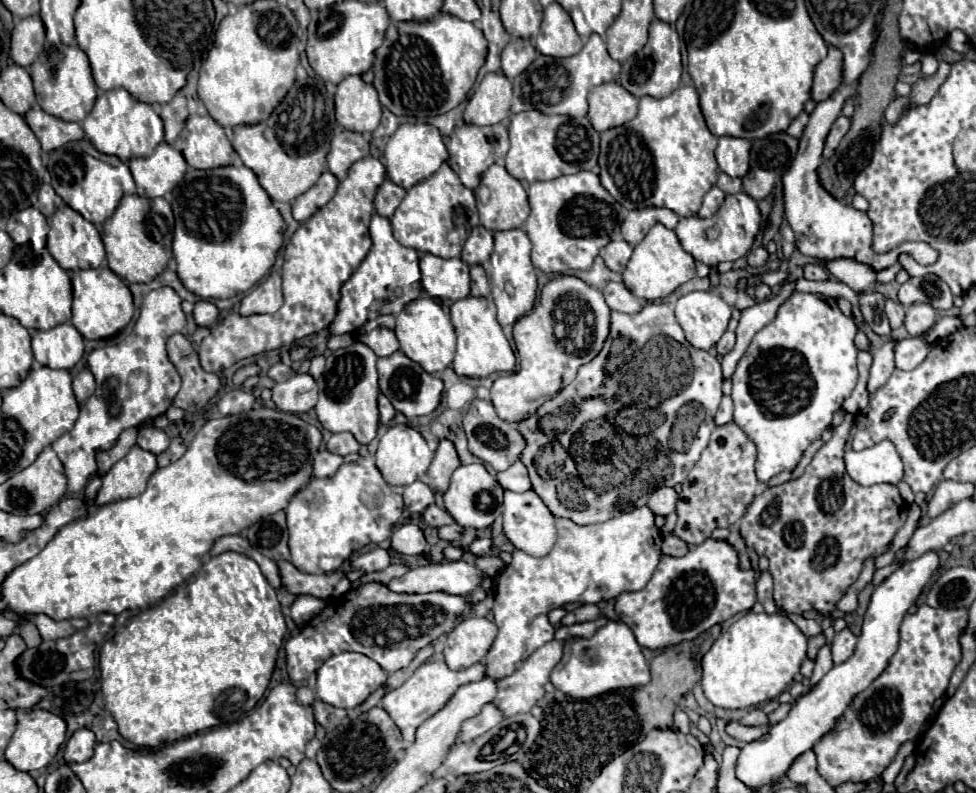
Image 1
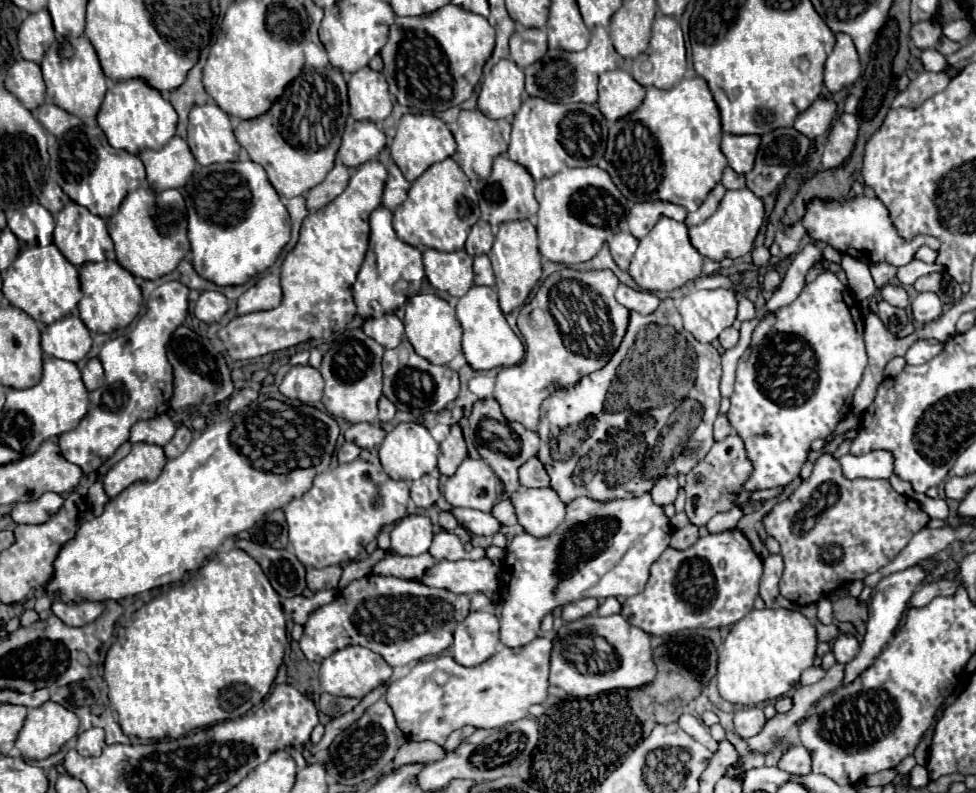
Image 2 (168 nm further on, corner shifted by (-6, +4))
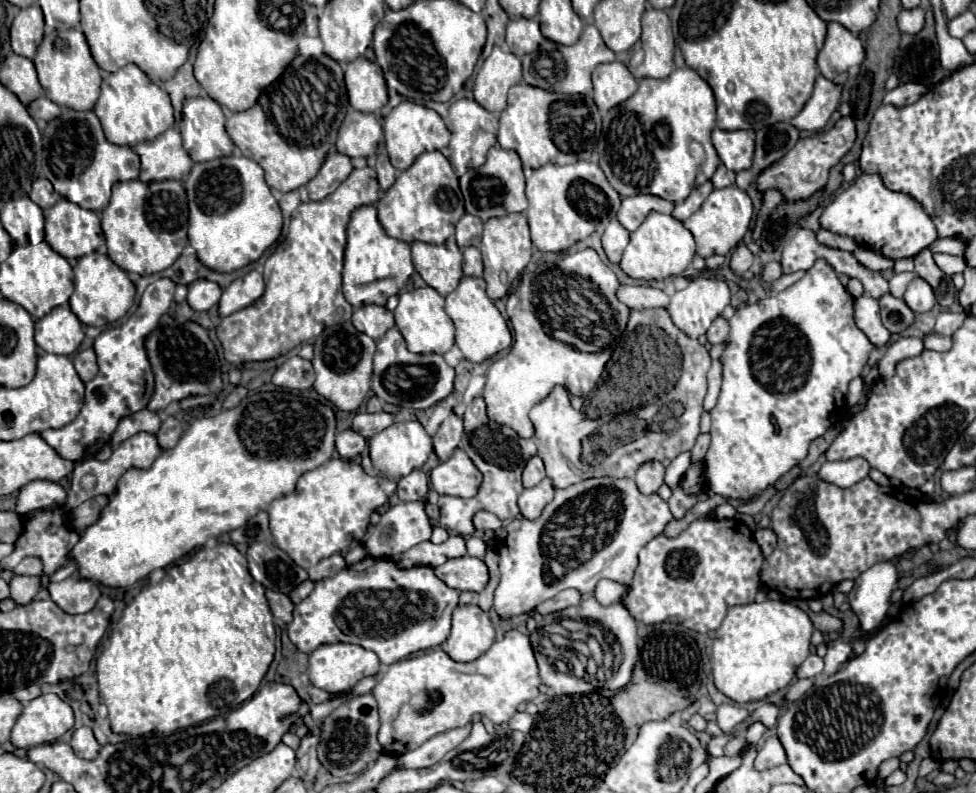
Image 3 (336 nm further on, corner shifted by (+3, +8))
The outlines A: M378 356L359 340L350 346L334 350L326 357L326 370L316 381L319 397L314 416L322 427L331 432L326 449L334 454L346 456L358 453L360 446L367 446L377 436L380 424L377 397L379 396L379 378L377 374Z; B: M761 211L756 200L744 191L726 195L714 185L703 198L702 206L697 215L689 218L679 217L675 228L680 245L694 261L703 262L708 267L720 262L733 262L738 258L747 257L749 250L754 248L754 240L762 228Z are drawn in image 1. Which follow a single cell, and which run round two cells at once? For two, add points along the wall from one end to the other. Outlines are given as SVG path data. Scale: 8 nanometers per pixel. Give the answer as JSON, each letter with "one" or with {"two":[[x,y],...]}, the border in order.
{"A":{"two":[[332,433],[349,431],[361,445]]},"B":{"two":[[726,195],[717,210],[710,217],[696,215]]}}

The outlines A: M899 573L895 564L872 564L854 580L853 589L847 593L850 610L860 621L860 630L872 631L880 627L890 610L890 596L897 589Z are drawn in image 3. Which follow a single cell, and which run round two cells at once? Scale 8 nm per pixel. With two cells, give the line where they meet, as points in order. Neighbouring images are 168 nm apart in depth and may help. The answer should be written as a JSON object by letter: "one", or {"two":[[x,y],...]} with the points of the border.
{"A":"one"}

